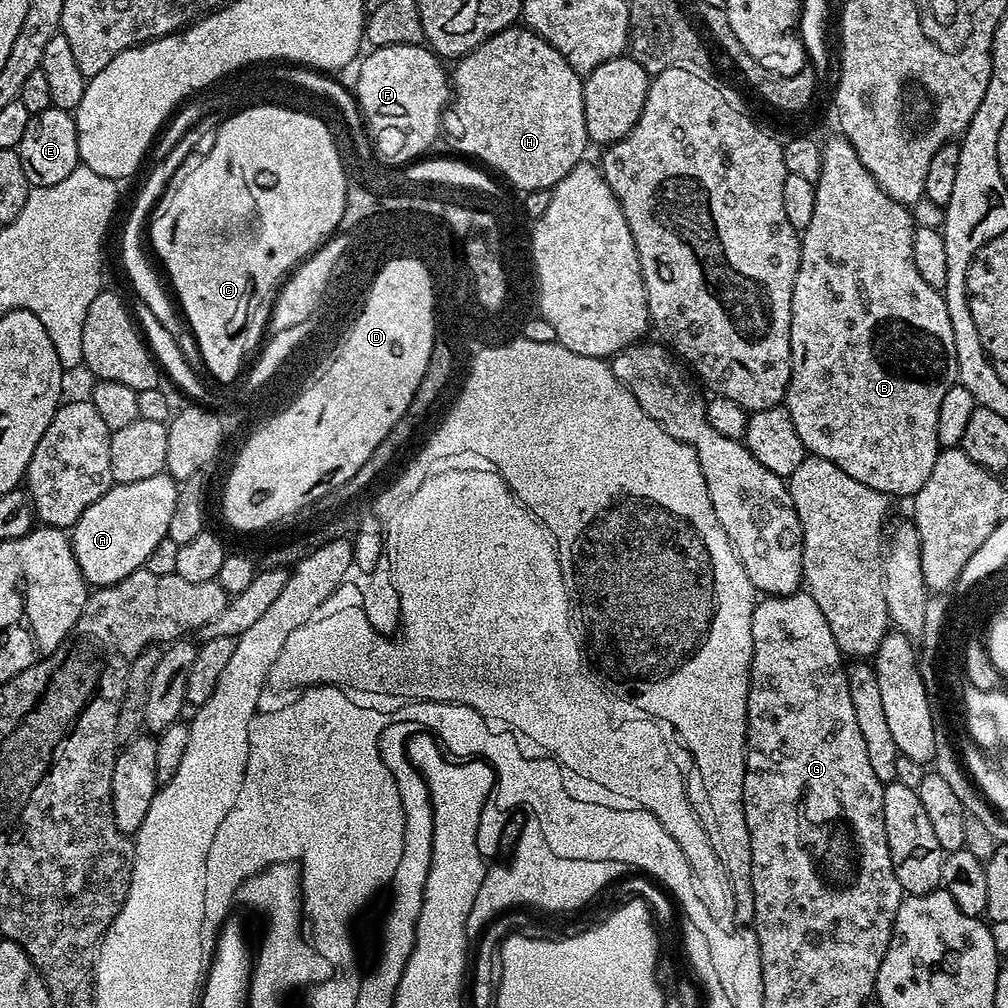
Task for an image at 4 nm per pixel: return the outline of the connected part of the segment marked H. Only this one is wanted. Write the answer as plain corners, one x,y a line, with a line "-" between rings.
527,26
507,28
498,34
494,34
486,42
482,42
474,51
467,52
465,56
459,57
455,64
456,69
451,69
450,72
450,103
442,117
442,128
446,136
448,132
453,146
458,150
457,153
468,158
475,158
481,165
487,166
489,169
495,170
494,168
497,168
514,187
520,188
519,190
524,192
536,192
539,188
549,190
555,188
558,181
566,178
566,174
570,174
573,166
585,159
584,151
590,148
590,141
586,130
584,81
581,73
574,71
570,62
566,62
566,58
562,58
562,54
558,54
558,50
554,50
554,46
550,46
550,42
546,42
537,32
532,31

